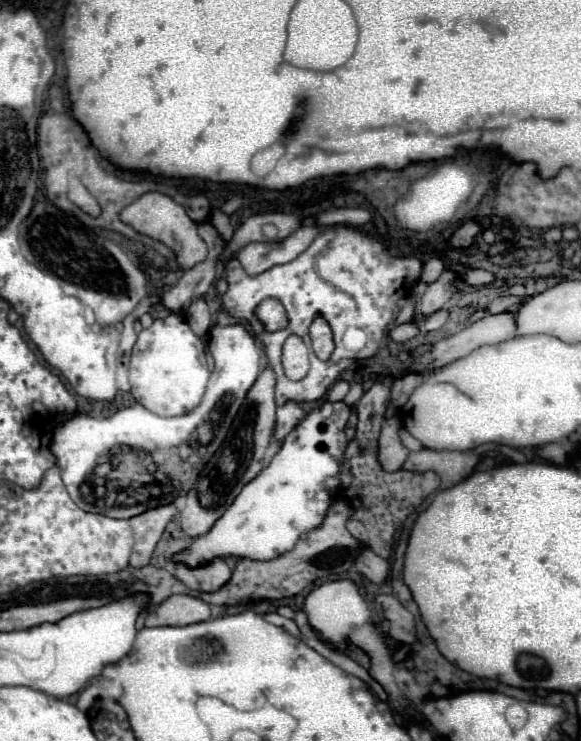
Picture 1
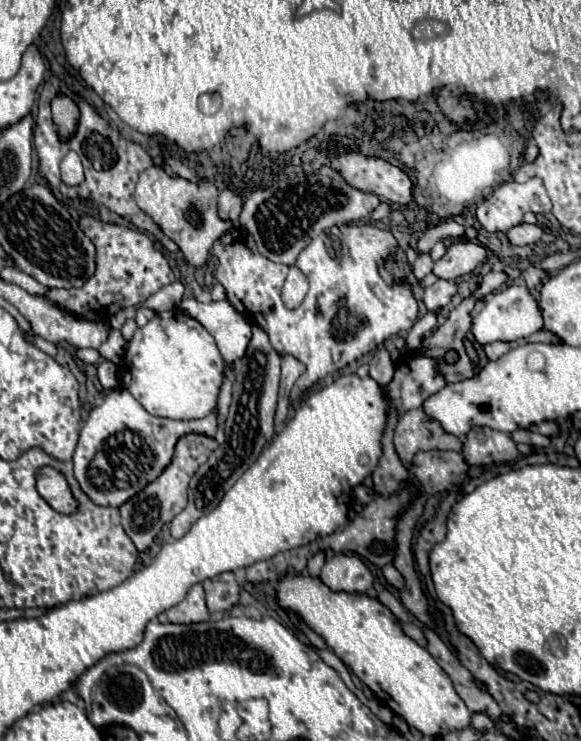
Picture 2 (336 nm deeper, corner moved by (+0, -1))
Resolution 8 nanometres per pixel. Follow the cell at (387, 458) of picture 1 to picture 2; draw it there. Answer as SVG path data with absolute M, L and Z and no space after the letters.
M409 410L399 416L397 428L395 428L395 450L403 464L411 464L413 456L419 450L455 450L459 452L463 448L463 440L459 436L453 436L437 424L437 420L431 420L425 416L425 410Z

